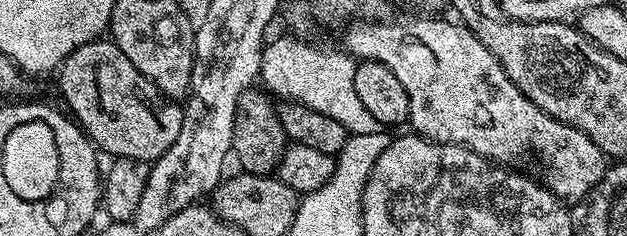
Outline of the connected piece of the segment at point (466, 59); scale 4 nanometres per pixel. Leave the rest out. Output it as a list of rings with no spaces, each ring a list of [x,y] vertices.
[[[422,18],[426,20],[418,20],[415,24],[374,24],[378,22],[354,22],[345,29],[346,44],[345,51],[359,61],[375,60],[384,66],[388,66],[388,70],[392,70],[392,74],[396,74],[396,78],[400,78],[400,86],[404,86],[404,90],[408,90],[408,102],[410,103],[410,119],[409,127],[417,135],[422,136],[428,141],[435,144],[462,144],[468,150],[472,150],[476,154],[480,154],[485,160],[491,161],[499,166],[514,166],[517,160],[522,160],[525,156],[538,156],[538,160],[542,163],[542,172],[546,175],[544,179],[545,187],[549,188],[553,196],[558,197],[563,202],[571,202],[570,200],[585,201],[593,192],[594,187],[602,181],[602,176],[608,167],[607,157],[600,150],[600,146],[596,146],[596,142],[592,142],[592,138],[588,138],[588,134],[584,134],[580,130],[576,130],[572,126],[568,126],[564,122],[560,122],[556,118],[552,118],[552,114],[544,114],[544,110],[540,110],[540,106],[536,106],[536,102],[532,102],[528,98],[524,98],[524,94],[520,94],[520,90],[516,90],[516,86],[512,82],[512,78],[508,78],[508,74],[504,74],[504,68],[497,61],[496,57],[489,52],[488,47],[480,42],[476,35],[466,28],[461,22],[450,20],[434,20],[438,18]]]

